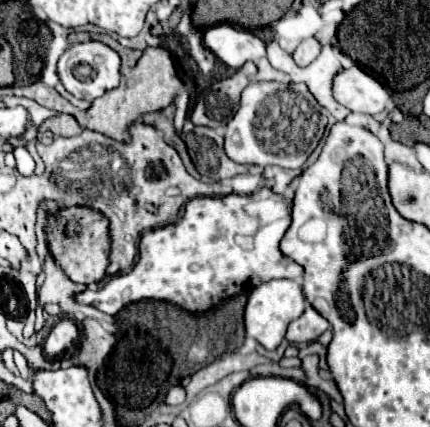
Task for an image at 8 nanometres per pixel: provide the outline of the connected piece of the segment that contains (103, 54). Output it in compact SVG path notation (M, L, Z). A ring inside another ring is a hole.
M83 42L77 46L71 46L65 50L65 54L59 58L57 64L57 72L61 78L61 84L65 86L65 90L69 94L73 94L79 100L87 100L93 102L95 98L103 96L105 92L117 88L121 74L119 74L119 54L115 50L111 50L109 46L101 44L101 42ZM79 66L89 66L89 72L75 72Z

